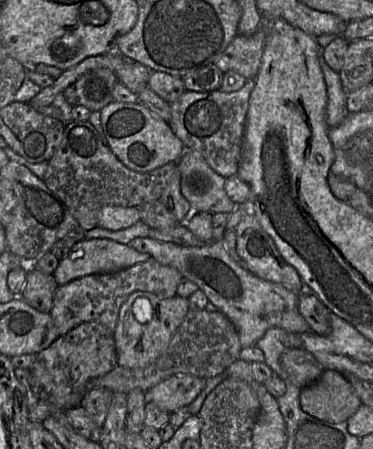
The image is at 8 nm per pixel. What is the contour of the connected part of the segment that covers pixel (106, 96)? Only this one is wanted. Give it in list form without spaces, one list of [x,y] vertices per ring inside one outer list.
[[[105,68],[91,70],[69,85],[63,95],[72,106],[100,111],[114,101],[112,93],[117,83],[115,72]]]

